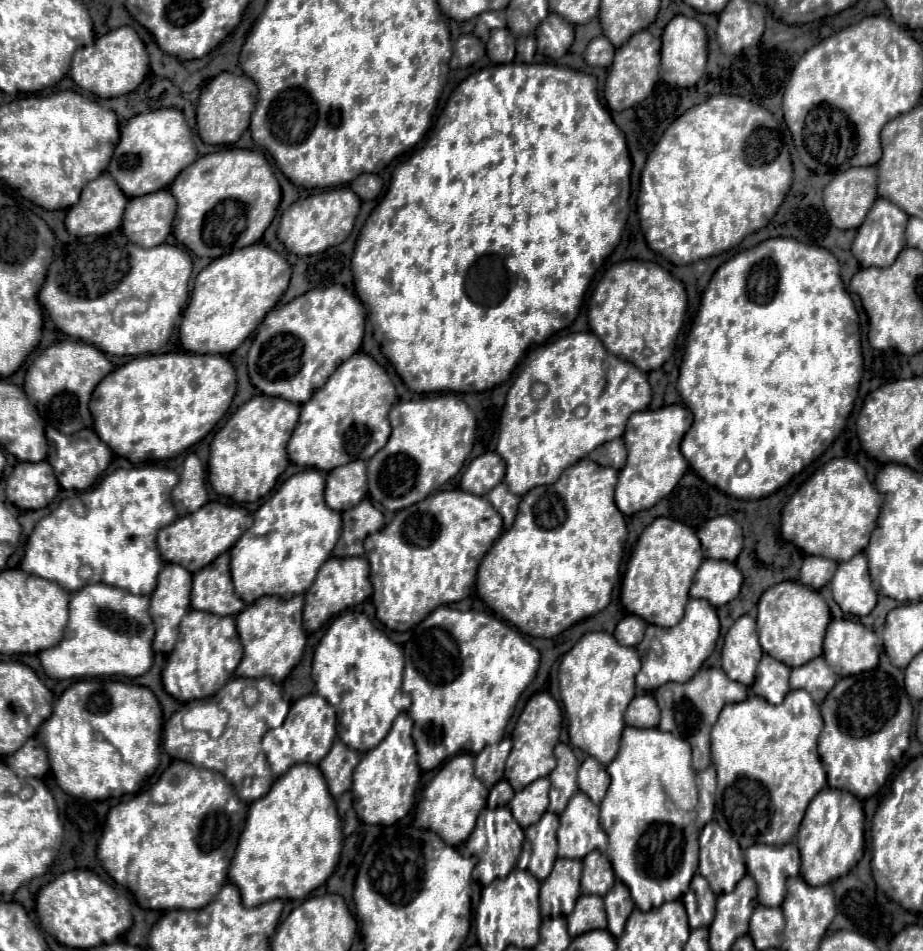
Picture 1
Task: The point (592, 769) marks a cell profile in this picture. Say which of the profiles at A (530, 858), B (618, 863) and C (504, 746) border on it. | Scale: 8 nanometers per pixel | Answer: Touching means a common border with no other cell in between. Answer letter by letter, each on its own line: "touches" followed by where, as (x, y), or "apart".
A: apart
B: touches (608, 786)
C: apart

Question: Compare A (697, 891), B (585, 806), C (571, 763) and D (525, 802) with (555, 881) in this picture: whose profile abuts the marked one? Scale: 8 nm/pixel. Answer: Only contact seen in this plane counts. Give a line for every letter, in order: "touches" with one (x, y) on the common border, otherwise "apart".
A: apart
B: touches (569, 858)
C: apart
D: apart

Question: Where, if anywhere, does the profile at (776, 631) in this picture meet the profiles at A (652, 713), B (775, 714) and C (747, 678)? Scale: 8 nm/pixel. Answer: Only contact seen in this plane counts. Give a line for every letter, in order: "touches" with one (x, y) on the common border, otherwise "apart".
A: apart
B: apart
C: touches (757, 635)

